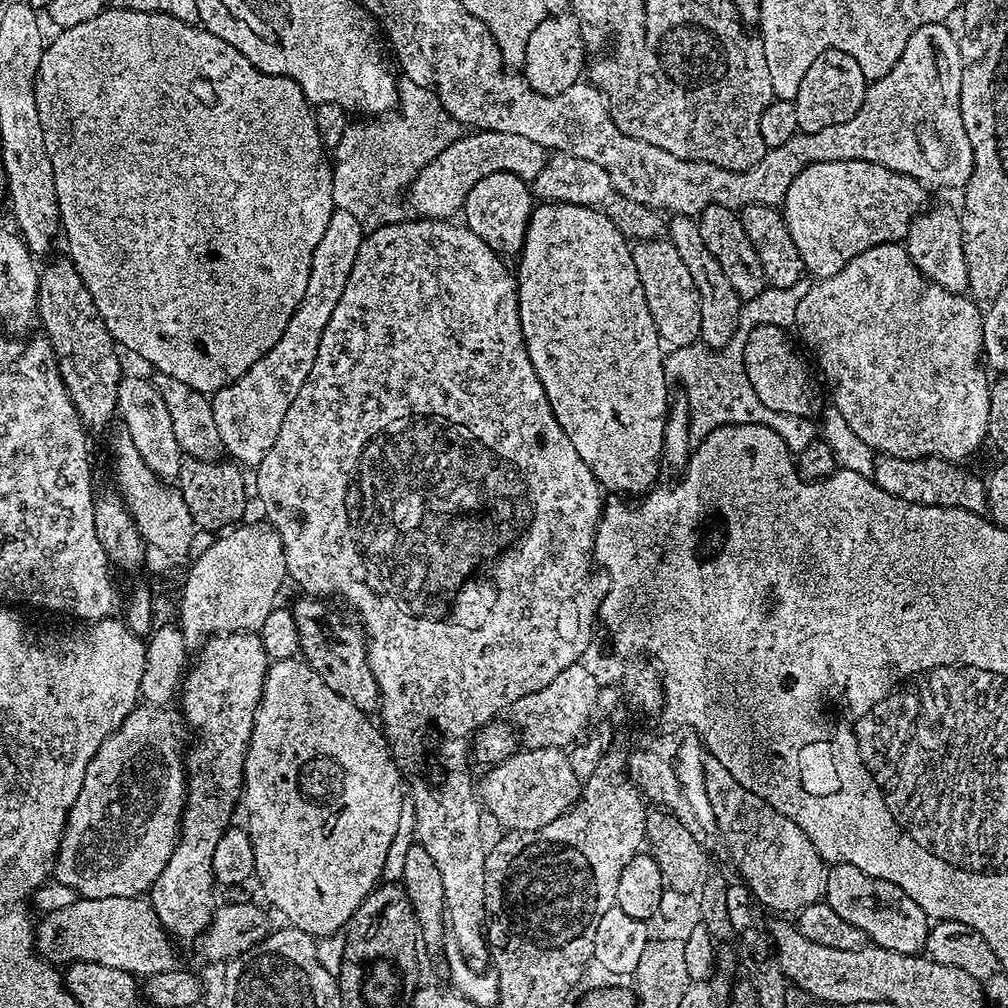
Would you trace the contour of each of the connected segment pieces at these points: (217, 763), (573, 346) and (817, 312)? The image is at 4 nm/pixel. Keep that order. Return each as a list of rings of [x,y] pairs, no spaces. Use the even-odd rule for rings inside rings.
[[[255,631],[231,635],[215,635],[204,640],[199,649],[200,657],[191,661],[190,667],[183,673],[178,688],[178,702],[188,719],[188,724],[200,735],[200,744],[186,756],[186,795],[184,811],[180,814],[180,827],[176,844],[172,847],[162,874],[153,882],[150,889],[150,903],[154,914],[169,937],[180,940],[192,940],[203,937],[212,923],[212,917],[218,907],[216,892],[218,885],[212,875],[214,849],[218,847],[218,838],[233,823],[232,811],[238,808],[242,800],[242,789],[246,783],[246,754],[252,740],[252,731],[256,721],[256,711],[268,680],[270,659],[263,648],[261,637]]]
[[[543,203],[536,207],[540,208],[533,210],[529,224],[527,221],[518,257],[520,321],[530,362],[546,390],[558,426],[562,426],[576,456],[592,471],[601,489],[639,497],[657,483],[656,475],[662,472],[660,451],[670,380],[664,371],[666,356],[646,306],[632,248],[624,248],[626,239],[603,211],[573,204]]]
[[[903,243],[879,244],[858,254],[853,260],[846,262],[846,266],[842,266],[842,270],[838,270],[838,274],[823,277],[819,282],[816,282],[816,285],[801,300],[799,297],[795,307],[795,327],[800,327],[800,336],[804,339],[805,346],[816,355],[816,360],[820,363],[825,378],[828,379],[828,388],[832,391],[831,403],[842,412],[842,418],[846,420],[846,425],[850,426],[854,434],[872,449],[873,453],[906,460],[922,460],[937,456],[940,460],[964,462],[960,460],[974,455],[979,450],[980,443],[985,443],[988,440],[992,390],[989,373],[982,363],[984,316],[981,305],[971,295],[951,292],[941,285],[926,282],[923,273],[916,268],[908,256],[908,250]]]

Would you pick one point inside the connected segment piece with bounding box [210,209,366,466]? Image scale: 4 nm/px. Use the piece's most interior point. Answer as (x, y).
(248, 413)

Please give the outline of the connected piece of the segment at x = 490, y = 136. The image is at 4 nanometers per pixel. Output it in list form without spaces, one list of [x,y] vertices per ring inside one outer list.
[[[473,131],[471,134],[464,134],[459,138],[453,139],[449,145],[445,147],[443,152],[438,154],[418,175],[413,178],[410,187],[412,193],[412,216],[416,218],[427,218],[430,220],[447,220],[455,217],[463,209],[466,198],[474,186],[478,186],[480,182],[486,178],[490,178],[492,174],[512,174],[518,179],[525,182],[531,182],[538,178],[538,174],[542,174],[546,163],[546,150],[542,146],[538,146],[538,142],[530,142],[528,138],[522,138],[516,134],[502,134],[501,132],[481,132]]]

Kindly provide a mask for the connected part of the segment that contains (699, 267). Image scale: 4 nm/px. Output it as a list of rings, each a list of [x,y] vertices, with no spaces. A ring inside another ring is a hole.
[[[673,215],[668,222],[667,235],[669,241],[678,250],[678,256],[690,272],[694,284],[698,286],[700,309],[702,310],[702,330],[700,340],[710,350],[721,350],[729,344],[734,332],[738,328],[739,316],[742,308],[740,296],[726,281],[717,259],[706,249],[702,239],[699,223],[688,216]]]

